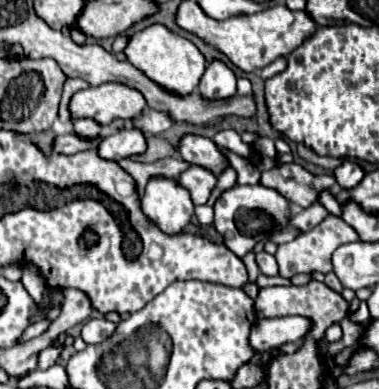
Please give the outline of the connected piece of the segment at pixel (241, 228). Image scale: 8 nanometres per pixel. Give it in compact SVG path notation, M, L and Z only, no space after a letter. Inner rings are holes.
M236 184L232 190L226 190L214 204L214 226L224 236L224 244L240 258L260 241L271 240L280 245L296 238L297 235L293 235L294 229L290 226L290 216L292 204L276 190L266 188L262 184Z

